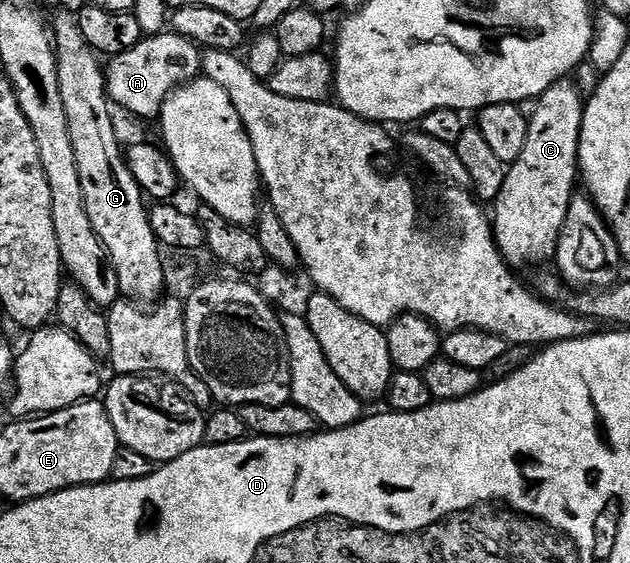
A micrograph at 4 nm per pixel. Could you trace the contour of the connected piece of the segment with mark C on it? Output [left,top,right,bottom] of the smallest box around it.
[492,80,585,268]

